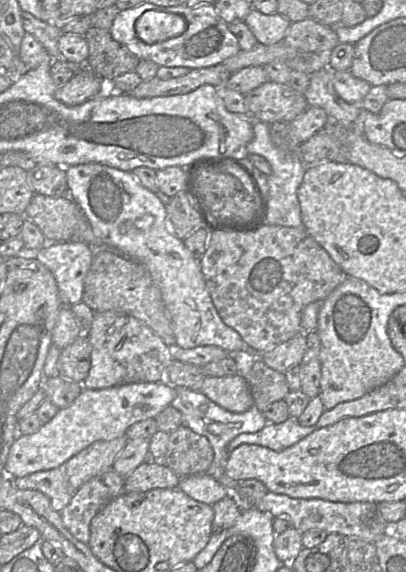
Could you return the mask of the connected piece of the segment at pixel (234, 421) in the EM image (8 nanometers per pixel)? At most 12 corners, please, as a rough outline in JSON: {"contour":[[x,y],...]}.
{"contour":[[189,388],[171,406],[184,426],[214,451],[206,473],[224,473],[228,444],[268,424],[254,404],[245,412],[220,407]]}

